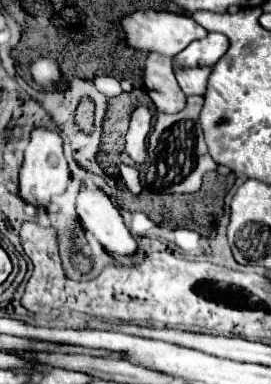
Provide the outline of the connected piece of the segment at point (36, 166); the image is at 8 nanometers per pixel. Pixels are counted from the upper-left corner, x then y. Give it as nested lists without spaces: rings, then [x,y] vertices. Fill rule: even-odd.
[[[35,129],[24,152],[19,174],[19,196],[27,205],[47,207],[51,203],[51,197],[61,195],[67,189],[67,183],[69,183],[69,167],[63,155],[61,137],[47,129]]]

